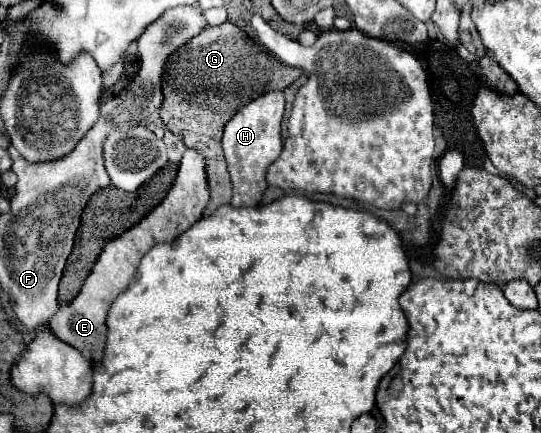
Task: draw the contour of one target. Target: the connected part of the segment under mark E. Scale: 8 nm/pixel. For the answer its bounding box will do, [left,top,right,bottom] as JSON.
[49,150,209,362]

